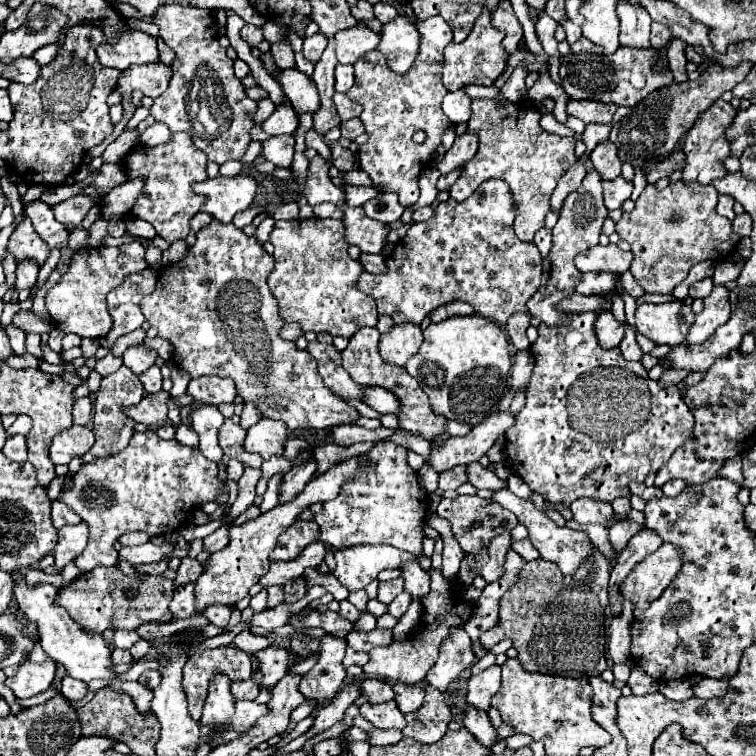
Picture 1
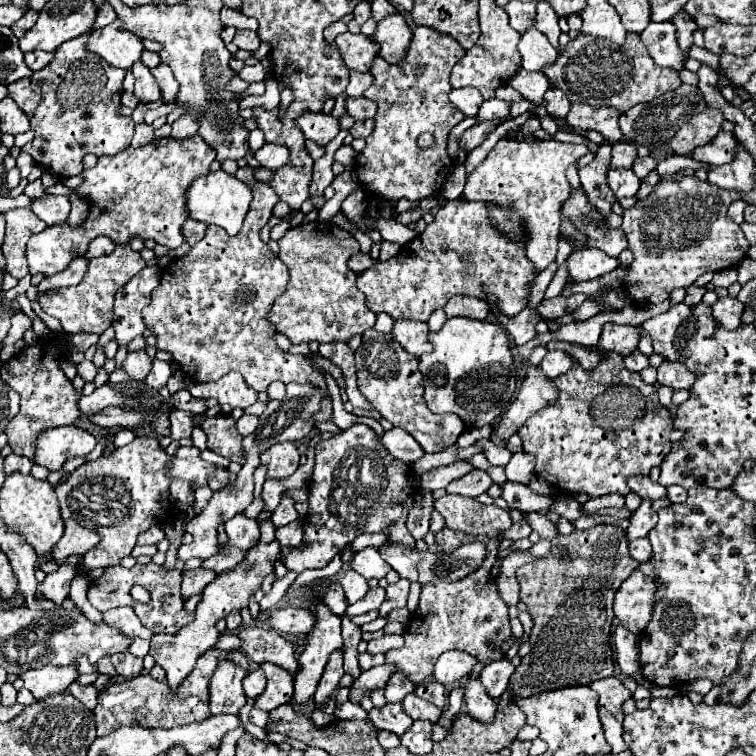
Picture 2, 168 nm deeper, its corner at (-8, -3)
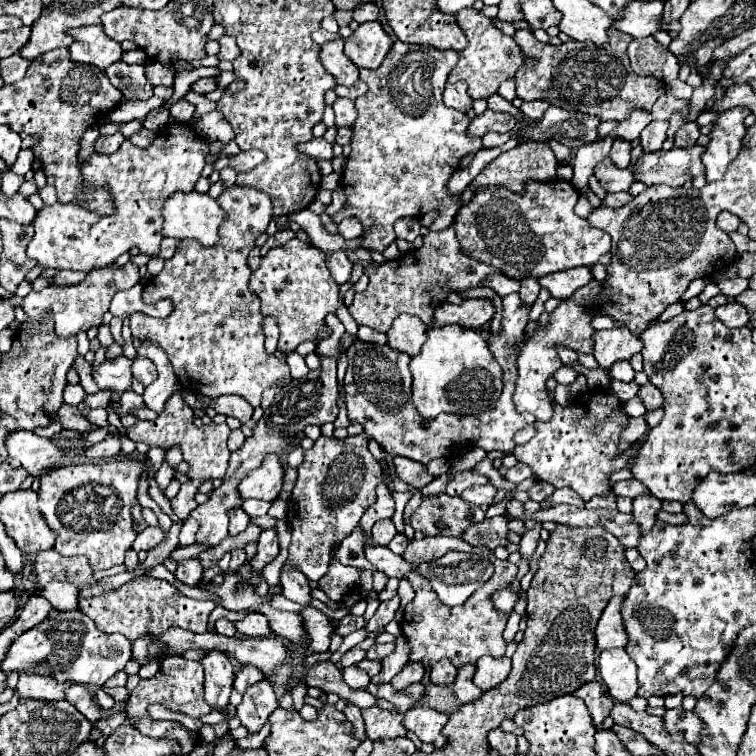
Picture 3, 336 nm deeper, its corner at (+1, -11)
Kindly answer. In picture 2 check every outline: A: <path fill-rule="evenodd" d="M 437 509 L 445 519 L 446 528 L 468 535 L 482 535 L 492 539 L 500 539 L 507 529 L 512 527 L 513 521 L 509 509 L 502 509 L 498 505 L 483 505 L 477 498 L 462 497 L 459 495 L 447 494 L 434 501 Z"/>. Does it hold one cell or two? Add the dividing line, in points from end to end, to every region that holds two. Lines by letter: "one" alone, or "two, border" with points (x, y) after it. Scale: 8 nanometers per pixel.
A: one

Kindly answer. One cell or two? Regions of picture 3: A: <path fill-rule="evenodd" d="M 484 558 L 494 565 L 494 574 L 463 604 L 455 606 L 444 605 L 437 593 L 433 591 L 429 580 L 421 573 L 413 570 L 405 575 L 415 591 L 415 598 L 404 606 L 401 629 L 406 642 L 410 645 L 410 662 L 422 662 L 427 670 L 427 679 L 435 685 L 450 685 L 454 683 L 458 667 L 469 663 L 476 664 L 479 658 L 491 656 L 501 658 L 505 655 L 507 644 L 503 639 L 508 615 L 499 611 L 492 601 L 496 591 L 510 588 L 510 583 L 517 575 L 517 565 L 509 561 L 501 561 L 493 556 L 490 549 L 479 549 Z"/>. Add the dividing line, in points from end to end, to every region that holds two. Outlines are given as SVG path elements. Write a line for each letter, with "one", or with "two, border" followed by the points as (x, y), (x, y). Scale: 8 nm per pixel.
A: two, border (457, 667), (444, 657), (437, 660), (427, 670)

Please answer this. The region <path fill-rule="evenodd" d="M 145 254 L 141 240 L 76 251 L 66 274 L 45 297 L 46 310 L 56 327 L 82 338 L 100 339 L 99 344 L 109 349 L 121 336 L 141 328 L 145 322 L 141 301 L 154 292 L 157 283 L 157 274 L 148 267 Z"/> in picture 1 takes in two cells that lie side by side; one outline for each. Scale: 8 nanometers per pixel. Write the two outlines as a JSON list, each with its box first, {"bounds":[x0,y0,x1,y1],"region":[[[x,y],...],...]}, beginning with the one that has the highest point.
[{"bounds":[46,240,148,339],"region":[[[141,240],[108,247],[80,249],[60,281],[46,294],[46,310],[56,327],[65,333],[77,334],[82,338],[102,339],[111,329],[111,316],[107,310],[106,296],[122,284],[130,273],[143,272],[148,267],[146,249]]]},{"bounds":[100,267,156,349],"region":[[[146,267],[143,272],[128,274],[122,284],[108,293],[106,303],[111,329],[107,336],[100,339],[102,347],[111,349],[118,338],[141,328],[145,322],[141,301],[154,292],[156,283],[156,272]]]}]

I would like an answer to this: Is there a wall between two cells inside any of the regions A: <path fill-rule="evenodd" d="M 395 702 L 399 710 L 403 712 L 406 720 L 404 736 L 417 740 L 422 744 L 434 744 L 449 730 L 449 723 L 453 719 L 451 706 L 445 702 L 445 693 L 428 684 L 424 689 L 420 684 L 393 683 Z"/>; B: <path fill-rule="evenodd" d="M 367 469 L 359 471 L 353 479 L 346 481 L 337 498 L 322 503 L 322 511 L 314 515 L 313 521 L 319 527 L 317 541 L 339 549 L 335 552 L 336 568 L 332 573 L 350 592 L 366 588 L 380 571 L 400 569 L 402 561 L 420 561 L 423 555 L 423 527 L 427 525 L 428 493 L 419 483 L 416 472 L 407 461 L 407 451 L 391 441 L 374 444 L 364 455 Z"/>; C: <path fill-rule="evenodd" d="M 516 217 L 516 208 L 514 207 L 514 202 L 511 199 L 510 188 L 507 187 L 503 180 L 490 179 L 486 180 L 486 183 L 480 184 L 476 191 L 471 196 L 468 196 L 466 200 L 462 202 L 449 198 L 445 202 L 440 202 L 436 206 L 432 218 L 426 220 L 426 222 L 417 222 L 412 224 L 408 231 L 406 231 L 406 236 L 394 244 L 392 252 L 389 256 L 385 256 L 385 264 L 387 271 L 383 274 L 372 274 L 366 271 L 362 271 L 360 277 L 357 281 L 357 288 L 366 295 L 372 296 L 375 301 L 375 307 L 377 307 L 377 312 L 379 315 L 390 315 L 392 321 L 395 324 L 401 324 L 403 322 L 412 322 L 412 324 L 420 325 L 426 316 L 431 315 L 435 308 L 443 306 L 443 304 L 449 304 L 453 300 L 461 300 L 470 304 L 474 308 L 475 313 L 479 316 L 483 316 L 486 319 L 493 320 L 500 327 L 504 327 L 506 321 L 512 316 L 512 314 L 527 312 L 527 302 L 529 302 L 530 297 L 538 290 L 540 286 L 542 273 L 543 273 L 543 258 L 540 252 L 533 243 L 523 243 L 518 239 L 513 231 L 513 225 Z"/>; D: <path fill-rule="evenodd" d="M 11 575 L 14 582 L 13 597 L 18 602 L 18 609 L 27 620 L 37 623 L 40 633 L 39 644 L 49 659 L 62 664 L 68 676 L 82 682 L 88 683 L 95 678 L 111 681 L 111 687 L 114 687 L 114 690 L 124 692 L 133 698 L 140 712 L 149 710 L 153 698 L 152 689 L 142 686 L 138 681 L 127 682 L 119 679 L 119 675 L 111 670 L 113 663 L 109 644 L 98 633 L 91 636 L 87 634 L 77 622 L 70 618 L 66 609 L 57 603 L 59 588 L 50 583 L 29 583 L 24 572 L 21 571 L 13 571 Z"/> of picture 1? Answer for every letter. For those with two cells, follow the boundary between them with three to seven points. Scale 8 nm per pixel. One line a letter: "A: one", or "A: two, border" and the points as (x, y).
A: two, border (423, 689), (421, 705), (415, 711), (404, 715)
B: two, border (339, 549), (360, 543), (388, 543), (403, 551), (420, 555)
C: one
D: one

